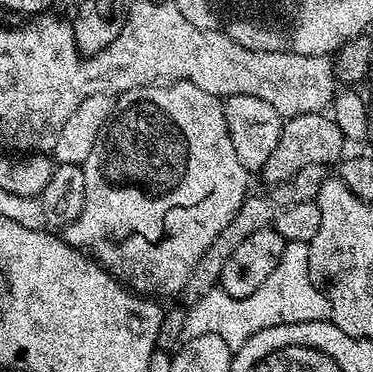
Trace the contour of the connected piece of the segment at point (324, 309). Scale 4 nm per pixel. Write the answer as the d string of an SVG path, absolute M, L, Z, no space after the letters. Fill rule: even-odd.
M288 242L283 250L283 258L279 258L279 266L271 270L267 282L263 282L263 286L259 286L255 294L247 294L247 298L231 298L231 294L227 294L218 286L192 301L185 313L181 338L182 341L187 341L191 338L199 338L199 334L219 334L219 338L223 338L229 348L236 350L242 348L255 334L259 334L259 330L267 330L284 324L329 320L330 317L331 306L325 297L322 285L316 284L309 273L309 245L303 242Z

